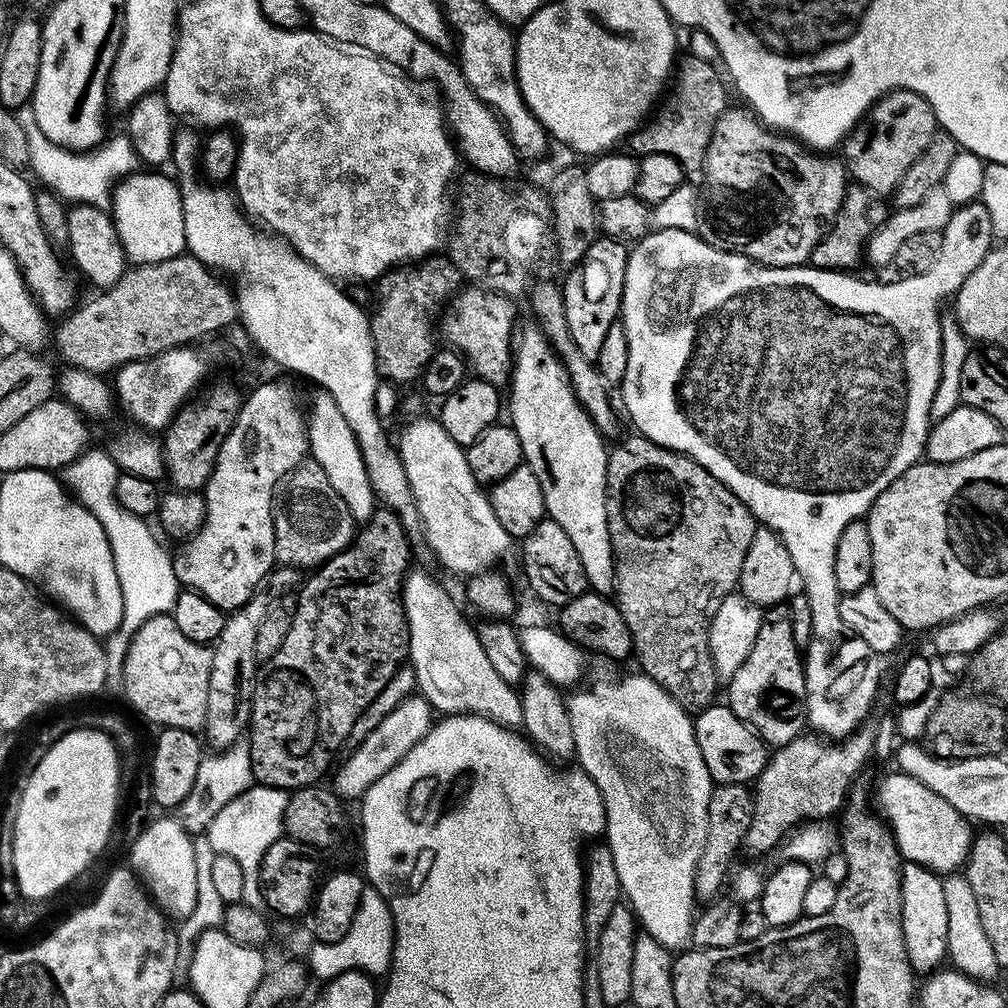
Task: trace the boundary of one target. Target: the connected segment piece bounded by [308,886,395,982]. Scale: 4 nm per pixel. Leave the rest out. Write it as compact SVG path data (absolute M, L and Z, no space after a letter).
M366 886L358 904L358 913L355 914L354 923L350 926L346 937L336 943L313 943L308 955L309 971L315 979L322 978L321 981L324 982L350 971L383 977L391 967L394 940L393 918L389 907L386 906L385 900L378 894L376 888Z

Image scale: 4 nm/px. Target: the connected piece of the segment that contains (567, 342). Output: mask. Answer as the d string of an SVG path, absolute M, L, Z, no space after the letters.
M537 283L531 289L532 312L535 323L544 331L544 337L552 343L552 349L564 364L568 371L568 380L572 384L574 394L578 402L588 411L588 417L596 424L601 434L609 434L616 428L616 412L612 409L612 400L608 397L609 385L600 377L600 372L593 361L586 359L574 346L574 338L570 338L570 326L566 326L566 306L564 305L564 293L559 287L552 284Z

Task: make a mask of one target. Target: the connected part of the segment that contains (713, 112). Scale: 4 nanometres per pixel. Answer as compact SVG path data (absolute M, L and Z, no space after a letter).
M691 54L685 55L685 60L682 60L675 65L674 79L663 101L664 108L657 107L651 119L627 137L626 144L632 147L629 148L631 155L637 158L650 154L666 154L674 158L682 166L685 181L693 186L700 186L704 183L706 150L710 146L714 126L724 109L729 107L730 100L724 89L725 77L717 65L702 62L702 58L694 58Z

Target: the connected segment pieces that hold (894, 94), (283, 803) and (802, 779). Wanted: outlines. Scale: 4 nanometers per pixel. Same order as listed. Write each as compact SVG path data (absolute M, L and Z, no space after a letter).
M905 88L892 89L891 92L887 92L885 96L872 105L866 118L861 120L843 141L842 149L844 148L845 156L843 159L846 161L846 168L851 179L865 184L870 190L888 194L888 191L912 167L917 167L920 155L926 150L926 146L930 146L930 138L934 138L936 131L938 131L936 115L930 102L926 102L926 98L922 98L917 92L911 92Z
M251 786L245 792L238 794L232 801L222 807L206 831L208 844L217 856L234 858L238 866L242 866L243 903L252 908L260 908L264 903L260 893L260 867L266 850L284 832L284 811L288 805L289 793L282 788L266 788Z
M872 722L861 723L859 728L847 736L833 742L819 734L801 734L788 744L781 744L769 755L768 765L754 782L752 792L752 817L750 830L746 830L743 851L753 852L760 856L771 848L779 849L789 832L809 823L822 822L832 818L836 811L839 813L845 807L846 797L853 787L856 775L864 768L864 763L872 756L876 748L876 728Z

